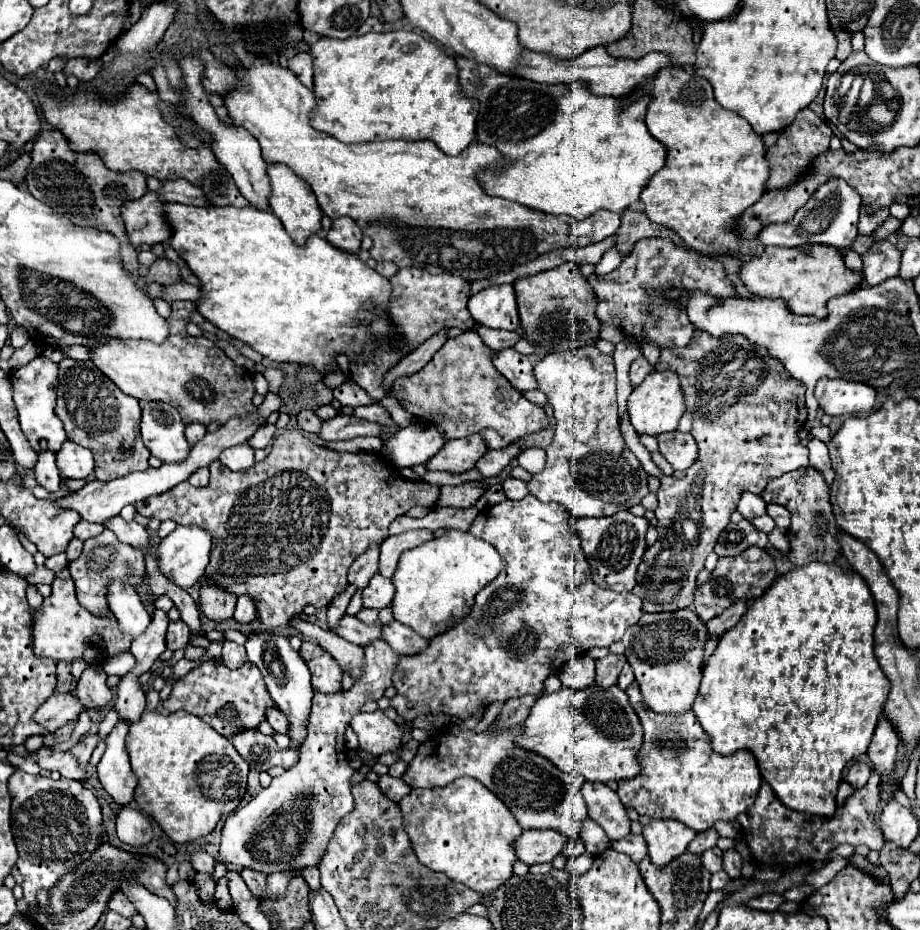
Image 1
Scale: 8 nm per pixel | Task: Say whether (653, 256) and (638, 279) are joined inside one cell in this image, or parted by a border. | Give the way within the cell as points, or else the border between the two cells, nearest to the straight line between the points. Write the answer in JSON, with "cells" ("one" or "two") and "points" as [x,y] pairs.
{"cells":"one","points":[[642,262]]}

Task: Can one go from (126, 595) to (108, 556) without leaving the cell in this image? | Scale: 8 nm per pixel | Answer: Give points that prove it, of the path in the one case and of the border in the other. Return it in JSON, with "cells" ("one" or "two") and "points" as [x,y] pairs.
{"cells":"two","points":[[109,611],[108,601],[106,600],[106,588],[112,582],[127,582],[128,584],[130,584],[130,586],[133,586],[135,589],[138,589]]}

